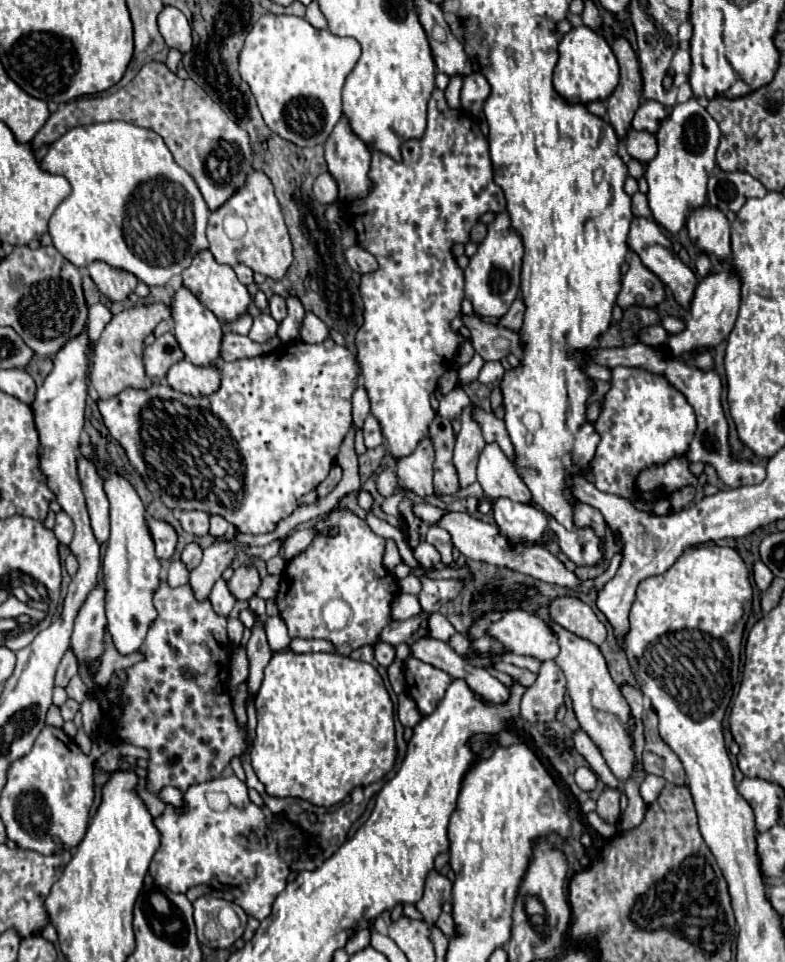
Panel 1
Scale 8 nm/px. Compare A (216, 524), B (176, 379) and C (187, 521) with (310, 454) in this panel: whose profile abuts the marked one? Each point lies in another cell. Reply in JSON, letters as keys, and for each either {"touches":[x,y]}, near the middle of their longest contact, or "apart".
{"A":{"touches":[223,517]},"B":{"touches":[194,395]},"C":{"touches":[198,509]}}

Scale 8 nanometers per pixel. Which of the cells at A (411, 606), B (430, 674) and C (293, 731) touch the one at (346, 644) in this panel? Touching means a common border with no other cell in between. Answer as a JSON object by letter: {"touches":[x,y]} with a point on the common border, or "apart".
{"A":{"touches":[391,605]},"B":"apart","C":{"touches":[341,654]}}

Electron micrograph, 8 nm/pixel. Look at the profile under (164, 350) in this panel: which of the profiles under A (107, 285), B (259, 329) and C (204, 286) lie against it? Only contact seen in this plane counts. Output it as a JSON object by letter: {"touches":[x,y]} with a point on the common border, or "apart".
{"A":"apart","B":"apart","C":"apart"}

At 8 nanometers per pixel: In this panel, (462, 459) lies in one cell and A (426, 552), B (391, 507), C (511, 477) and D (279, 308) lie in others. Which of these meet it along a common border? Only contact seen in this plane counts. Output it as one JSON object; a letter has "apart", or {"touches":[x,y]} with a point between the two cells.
{"A":"apart","B":"apart","C":{"touches":[477,463]},"D":"apart"}

